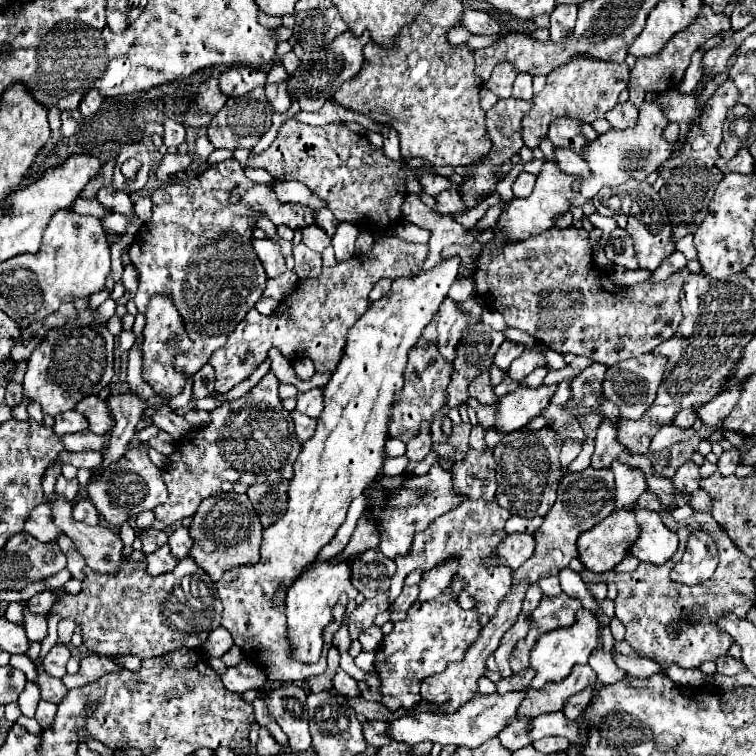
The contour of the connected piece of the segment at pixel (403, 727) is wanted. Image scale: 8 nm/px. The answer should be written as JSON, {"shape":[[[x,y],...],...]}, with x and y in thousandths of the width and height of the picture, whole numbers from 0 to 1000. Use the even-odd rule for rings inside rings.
{"shape":[[[677,914],[669,919],[635,919],[624,922],[611,938],[595,946],[571,946],[571,943],[553,943],[548,948],[529,948],[513,956],[511,971],[519,980],[537,983],[537,985],[550,985],[558,980],[571,980],[582,985],[606,985],[606,988],[635,988],[640,980],[656,975],[667,962],[675,948],[683,946],[690,925],[696,919],[690,914]]]}

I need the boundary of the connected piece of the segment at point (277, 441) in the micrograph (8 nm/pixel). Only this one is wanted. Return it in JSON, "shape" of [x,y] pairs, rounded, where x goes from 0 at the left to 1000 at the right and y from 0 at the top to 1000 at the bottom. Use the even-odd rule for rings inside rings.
{"shape":[[[357,491],[323,525],[302,530],[283,541],[280,560],[254,567],[243,575],[214,620],[222,644],[222,663],[204,673],[204,684],[228,694],[259,679],[267,660],[288,655],[294,636],[304,639],[368,639],[386,634],[386,615],[397,599],[397,586],[389,573],[386,549],[373,538],[368,525],[370,504]]]}

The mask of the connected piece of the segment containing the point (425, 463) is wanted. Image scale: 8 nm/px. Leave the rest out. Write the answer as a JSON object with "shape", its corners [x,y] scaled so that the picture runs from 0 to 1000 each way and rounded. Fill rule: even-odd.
{"shape":[[[571,595],[558,610],[542,611],[537,624],[544,628],[561,628],[577,610],[579,610],[589,622],[597,623],[598,614],[587,610]]]}

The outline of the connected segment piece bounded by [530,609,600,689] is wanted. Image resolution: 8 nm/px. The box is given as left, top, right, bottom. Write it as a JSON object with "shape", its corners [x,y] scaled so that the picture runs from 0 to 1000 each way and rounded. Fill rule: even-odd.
{"shape":[[[775,806],[765,808],[765,819],[762,819],[762,824],[757,829],[735,832],[735,835],[728,835],[728,837],[717,840],[714,848],[706,853],[706,858],[701,861],[701,882],[709,888],[709,893],[704,898],[704,909],[714,911],[722,903],[738,903],[746,896],[751,896],[754,885],[762,877],[775,877],[778,874],[780,864],[791,856],[791,845],[794,845],[791,816],[783,813]]]}

